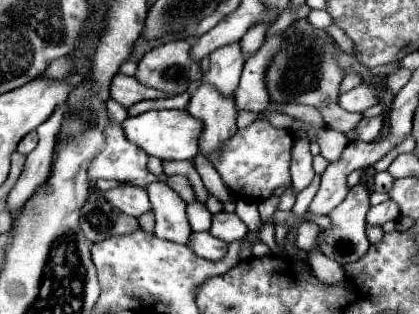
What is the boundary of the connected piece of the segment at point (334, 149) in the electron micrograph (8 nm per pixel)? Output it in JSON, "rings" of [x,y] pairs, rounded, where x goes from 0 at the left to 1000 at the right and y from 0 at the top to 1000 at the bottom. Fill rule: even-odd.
{"rings":[[[771,404],[757,417],[757,455],[766,468],[766,494],[785,513],[800,519],[800,506],[809,506],[809,494],[819,487],[819,468],[828,468],[828,436],[790,404]]]}

